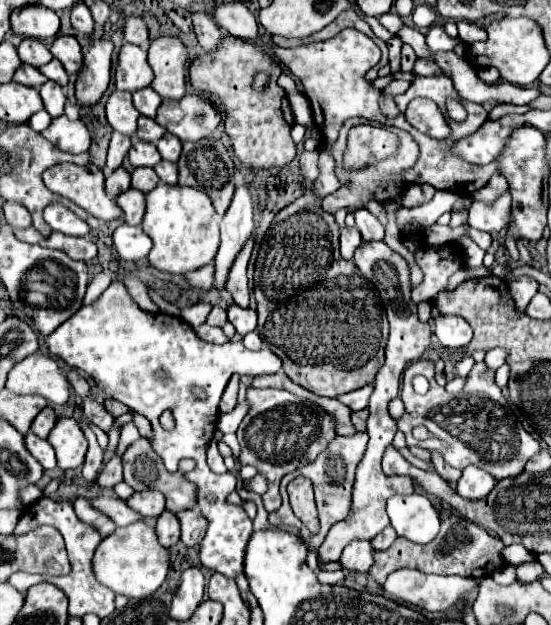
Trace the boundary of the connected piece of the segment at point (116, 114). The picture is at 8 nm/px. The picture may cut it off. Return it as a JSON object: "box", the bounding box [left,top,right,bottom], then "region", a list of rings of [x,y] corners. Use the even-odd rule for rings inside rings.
{"box":[106,91,140,137],"region":[[[112,91],[106,103],[106,119],[114,131],[124,133],[128,137],[136,135],[136,119],[140,113],[132,103],[132,95],[126,91]]]}

